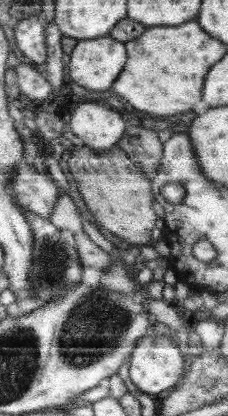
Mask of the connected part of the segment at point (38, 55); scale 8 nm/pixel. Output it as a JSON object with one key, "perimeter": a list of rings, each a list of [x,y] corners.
{"perimeter":[[[30,16],[20,21],[16,28],[17,44],[23,53],[38,65],[48,64],[48,31],[44,17]]]}

